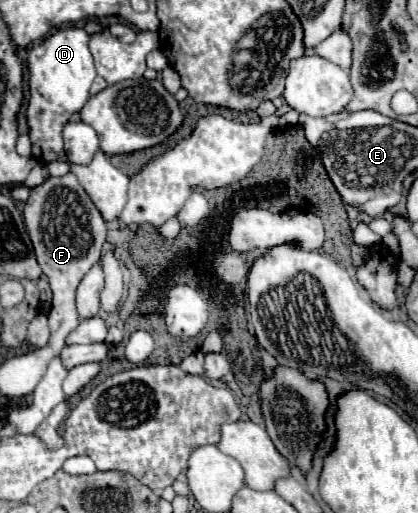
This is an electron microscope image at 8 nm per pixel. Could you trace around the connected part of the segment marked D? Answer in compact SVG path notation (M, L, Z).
M61 28L41 44L35 44L27 54L29 68L29 104L25 110L31 152L41 164L55 160L69 162L63 148L63 128L73 114L77 114L89 100L89 88L95 80L93 56L89 52L89 34L83 28Z

